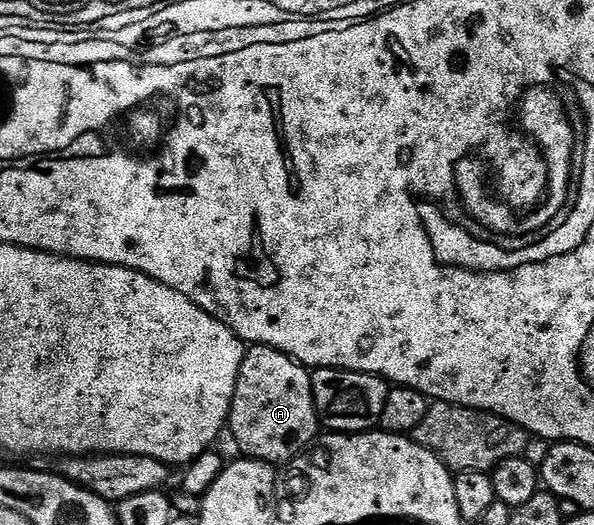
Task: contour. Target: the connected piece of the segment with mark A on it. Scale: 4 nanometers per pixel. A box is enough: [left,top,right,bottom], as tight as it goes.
[230,345,318,463]

